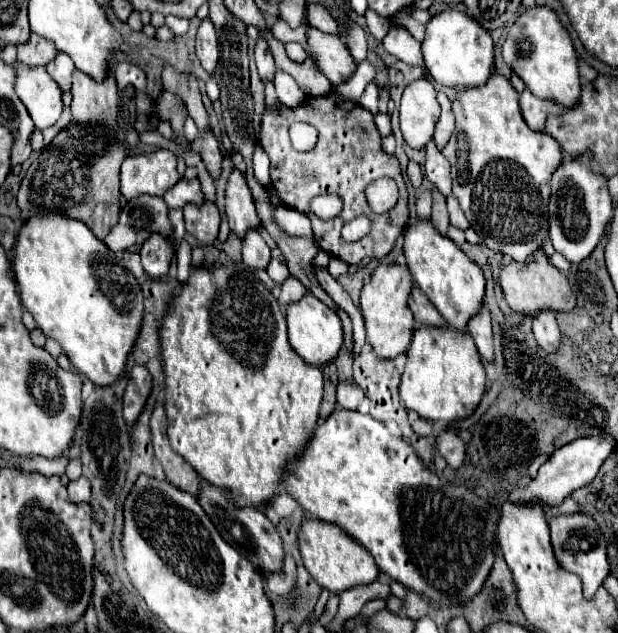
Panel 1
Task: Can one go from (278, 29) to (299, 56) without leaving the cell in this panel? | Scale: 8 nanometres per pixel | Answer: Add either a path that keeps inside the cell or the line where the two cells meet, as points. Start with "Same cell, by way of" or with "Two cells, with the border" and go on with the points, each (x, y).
Two cells, with the border (284, 44), (290, 42), (297, 42), (301, 44), (305, 50), (307, 50)

